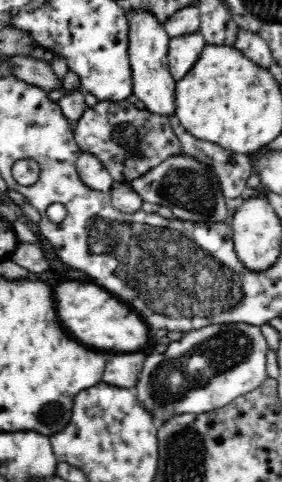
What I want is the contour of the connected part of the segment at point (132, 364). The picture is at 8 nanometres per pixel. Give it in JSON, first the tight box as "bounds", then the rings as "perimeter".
{"bounds":[102,353,146,388],"perimeter":[[[142,353],[112,355],[105,365],[102,382],[121,388],[134,388],[144,361],[146,355]]]}

